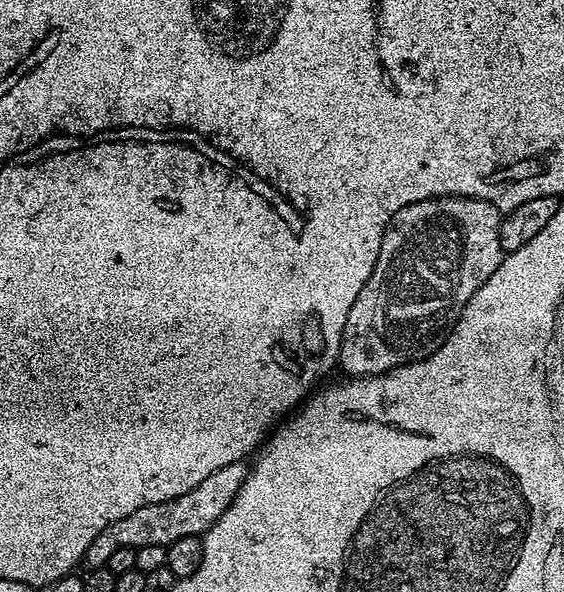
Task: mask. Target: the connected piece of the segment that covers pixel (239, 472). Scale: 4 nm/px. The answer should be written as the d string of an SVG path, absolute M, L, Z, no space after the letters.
M245 461L236 464L228 464L220 468L220 472L212 472L204 484L196 484L192 492L184 492L184 496L176 496L172 500L164 500L160 504L148 504L144 508L136 508L124 520L116 520L92 544L88 546L88 552L84 559L85 565L90 568L105 567L108 556L116 552L116 548L132 548L139 550L145 545L171 546L176 540L184 540L184 536L199 537L211 530L220 520L220 516L232 504L232 500L240 492L248 473Z

